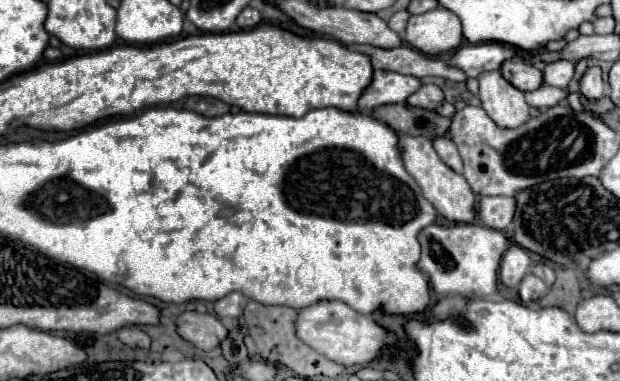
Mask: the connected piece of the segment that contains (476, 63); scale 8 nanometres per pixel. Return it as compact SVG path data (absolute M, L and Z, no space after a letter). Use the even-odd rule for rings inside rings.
M487 42L487 44L469 44L463 46L461 50L455 52L455 56L451 58L451 64L465 70L465 74L469 78L477 78L483 72L489 70L499 70L503 60L511 60L515 58L515 50L505 46L505 44L497 44L497 42Z

